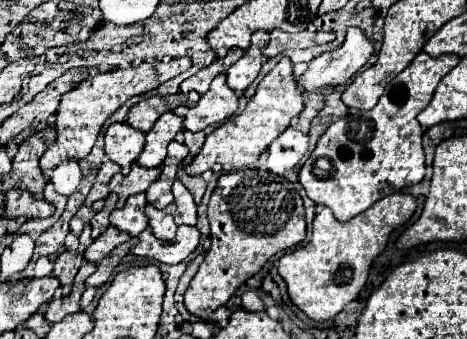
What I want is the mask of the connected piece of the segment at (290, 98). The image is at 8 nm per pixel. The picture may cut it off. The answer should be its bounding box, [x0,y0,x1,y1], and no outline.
[185,58,303,176]

